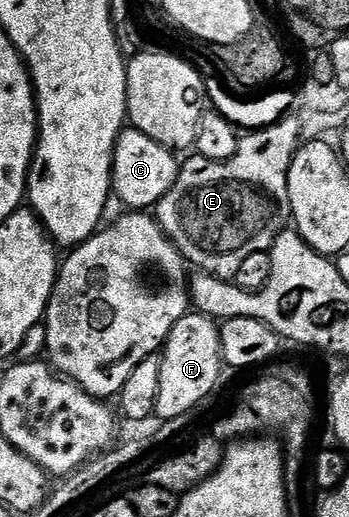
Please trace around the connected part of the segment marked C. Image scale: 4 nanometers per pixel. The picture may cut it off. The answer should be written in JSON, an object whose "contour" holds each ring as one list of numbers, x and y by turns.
{"contour":[[133,128,123,129,118,137,118,148,114,151,114,185,112,194,134,212,146,212,157,207,158,201,176,184,180,162,175,151,161,146,152,136]]}

